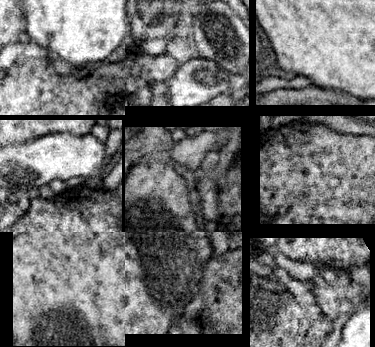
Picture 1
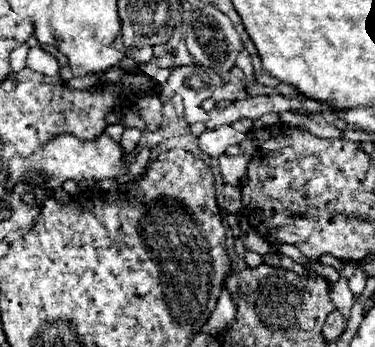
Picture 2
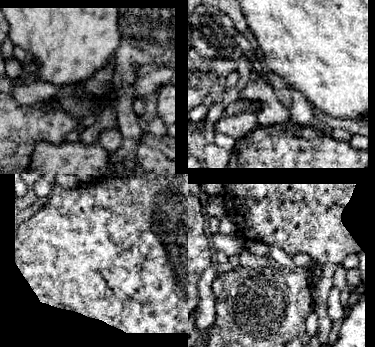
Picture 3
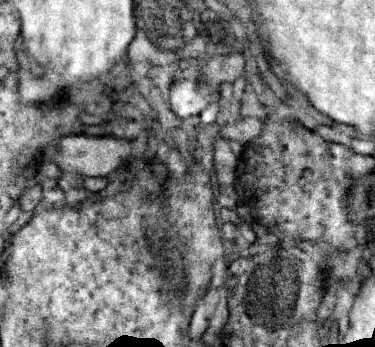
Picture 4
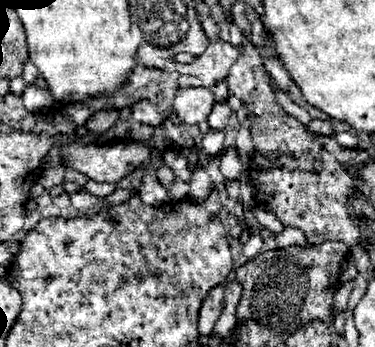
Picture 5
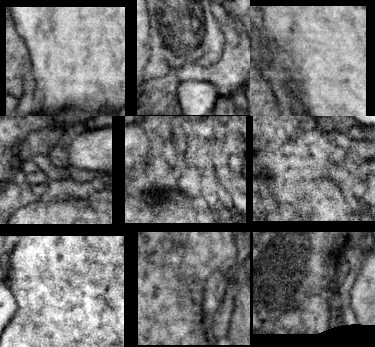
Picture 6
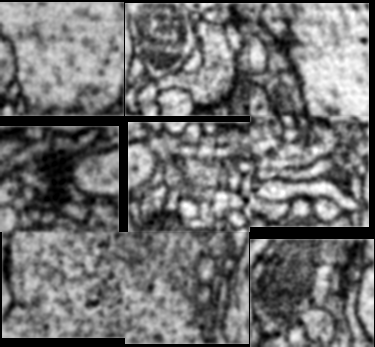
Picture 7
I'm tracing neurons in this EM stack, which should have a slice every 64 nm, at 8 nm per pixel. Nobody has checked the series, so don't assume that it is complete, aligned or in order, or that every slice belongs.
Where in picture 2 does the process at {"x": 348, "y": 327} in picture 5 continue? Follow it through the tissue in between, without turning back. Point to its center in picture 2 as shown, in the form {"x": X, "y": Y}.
{"x": 358, "y": 281}

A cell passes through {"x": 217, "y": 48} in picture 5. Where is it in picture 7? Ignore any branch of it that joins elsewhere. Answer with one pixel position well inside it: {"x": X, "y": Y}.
{"x": 210, "y": 85}

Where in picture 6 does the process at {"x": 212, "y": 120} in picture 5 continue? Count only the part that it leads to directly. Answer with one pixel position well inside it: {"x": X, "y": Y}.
{"x": 225, "y": 109}

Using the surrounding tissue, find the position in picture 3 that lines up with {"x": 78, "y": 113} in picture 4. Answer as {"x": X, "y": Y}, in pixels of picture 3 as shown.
{"x": 65, "y": 121}

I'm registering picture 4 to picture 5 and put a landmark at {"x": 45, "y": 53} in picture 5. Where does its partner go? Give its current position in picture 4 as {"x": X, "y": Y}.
{"x": 38, "y": 48}

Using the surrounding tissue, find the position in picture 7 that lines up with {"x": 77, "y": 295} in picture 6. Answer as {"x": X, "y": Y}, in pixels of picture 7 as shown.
{"x": 71, "y": 288}

